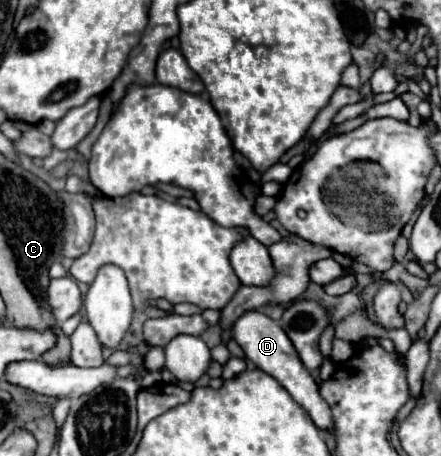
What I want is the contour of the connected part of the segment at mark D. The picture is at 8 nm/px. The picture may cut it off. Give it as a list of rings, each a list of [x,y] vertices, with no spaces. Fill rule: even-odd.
[[[246,311],[244,315],[240,315],[234,323],[234,339],[236,343],[242,347],[242,351],[246,353],[246,357],[264,373],[272,375],[290,395],[292,399],[310,415],[310,419],[314,421],[314,425],[318,429],[328,429],[334,431],[334,421],[332,421],[332,413],[328,403],[320,397],[318,393],[318,385],[312,379],[312,375],[306,371],[306,367],[302,365],[302,361],[298,359],[298,353],[294,349],[294,345],[290,343],[288,335],[282,331],[282,327],[272,321],[270,317],[266,317],[260,311]]]

